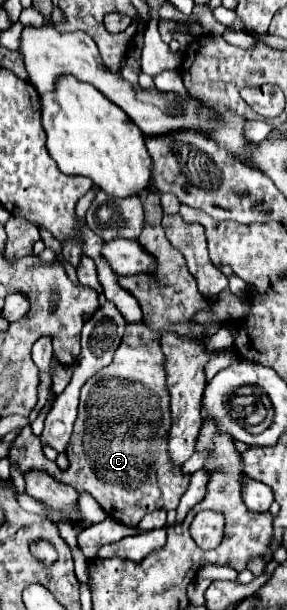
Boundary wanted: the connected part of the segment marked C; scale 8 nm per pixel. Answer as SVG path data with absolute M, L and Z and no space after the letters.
M143 322L127 324L125 336L113 356L113 362L99 370L95 376L91 376L81 388L79 412L67 448L67 456L71 456L69 470L61 472L51 462L51 468L47 472L51 474L51 478L73 486L77 492L91 494L113 520L123 522L125 526L139 524L139 520L153 510L175 510L191 480L191 476L181 474L181 468L173 466L167 456L171 414L163 368L165 356L161 352L159 338L161 332L149 330Z

